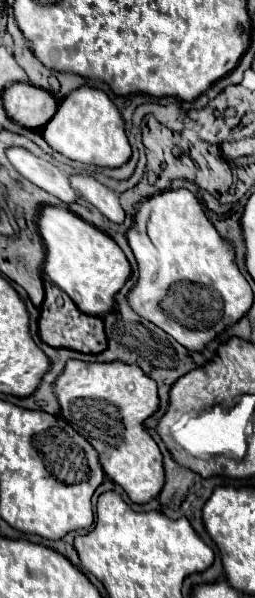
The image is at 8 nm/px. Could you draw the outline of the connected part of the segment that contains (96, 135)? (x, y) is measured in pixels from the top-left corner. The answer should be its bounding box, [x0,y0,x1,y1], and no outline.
[43,87,131,167]

